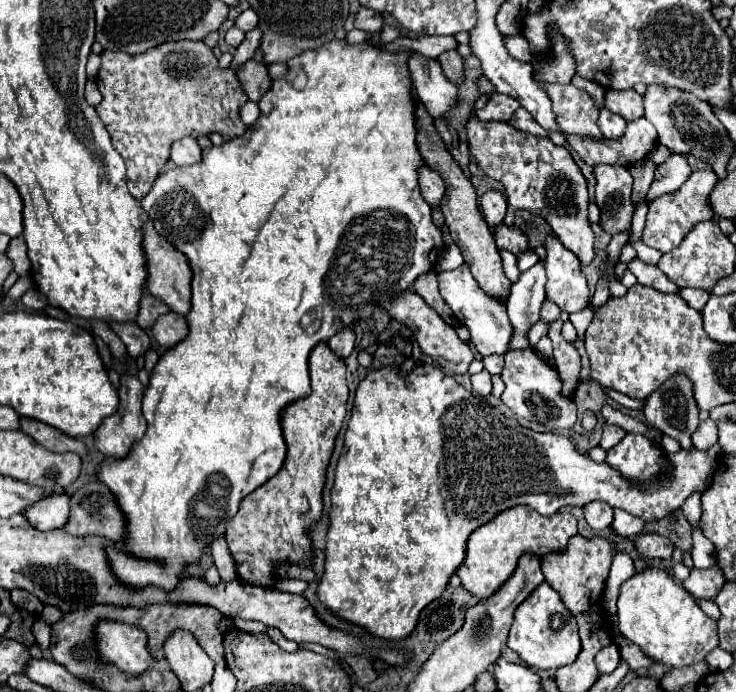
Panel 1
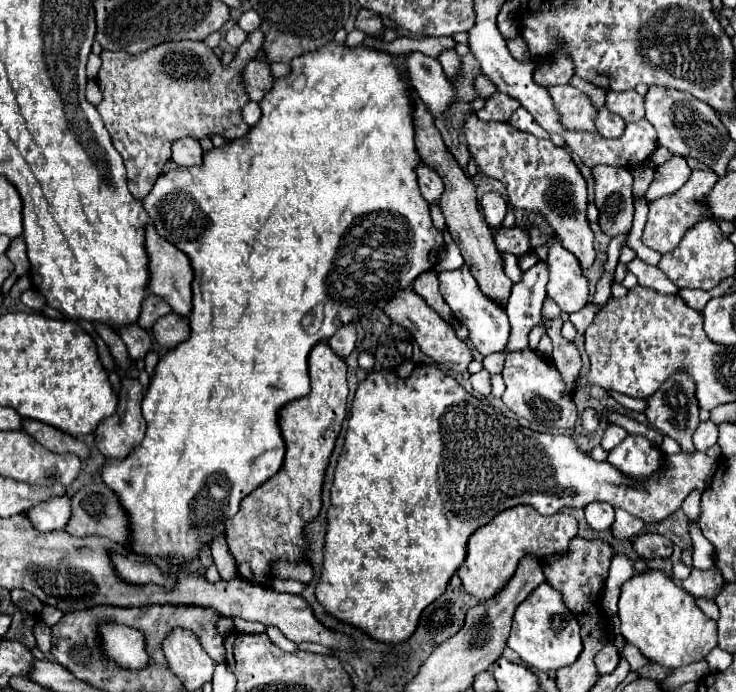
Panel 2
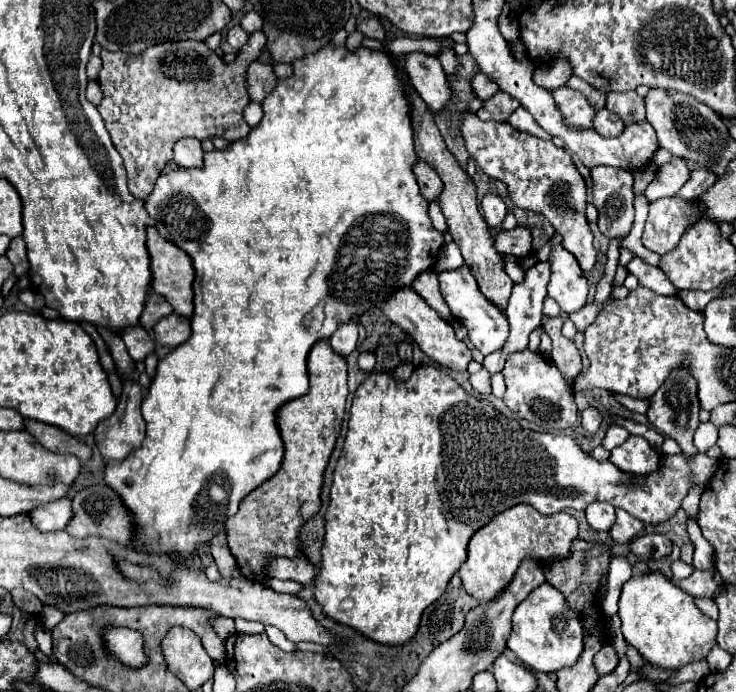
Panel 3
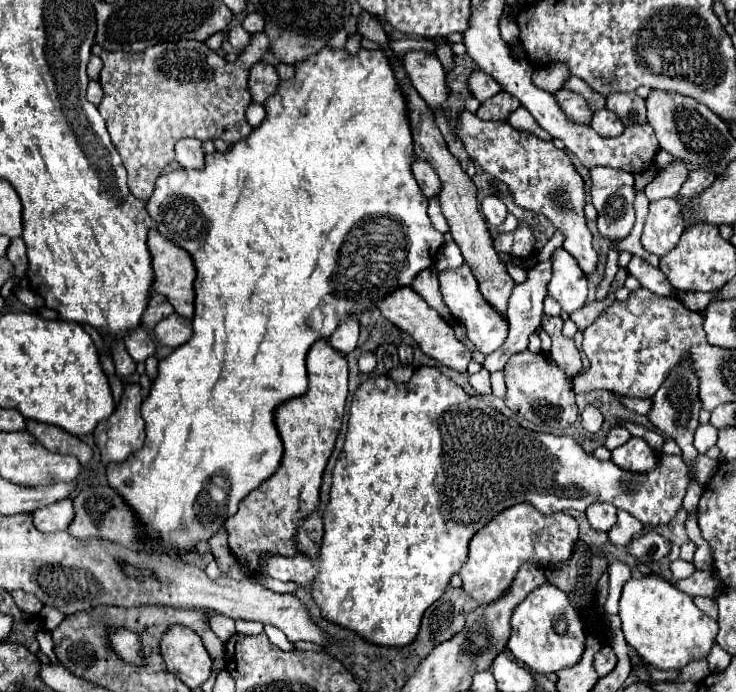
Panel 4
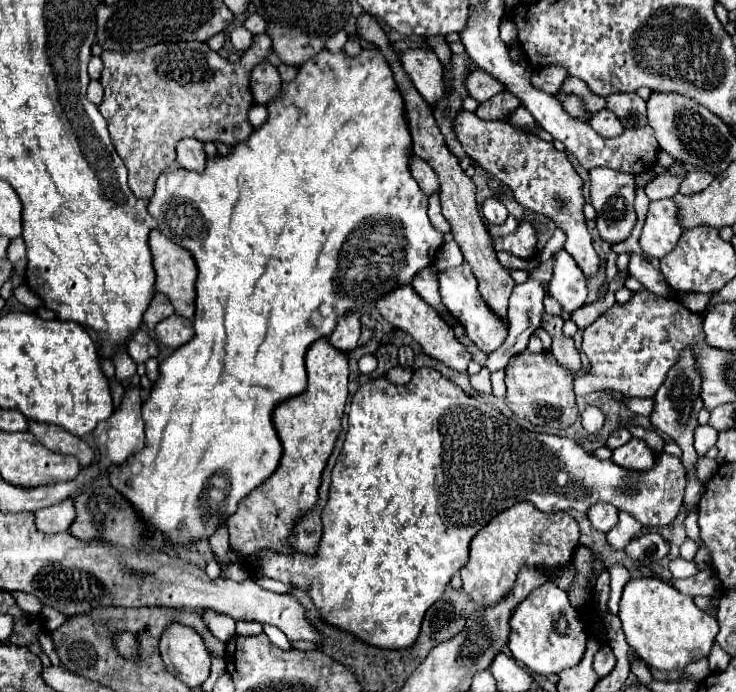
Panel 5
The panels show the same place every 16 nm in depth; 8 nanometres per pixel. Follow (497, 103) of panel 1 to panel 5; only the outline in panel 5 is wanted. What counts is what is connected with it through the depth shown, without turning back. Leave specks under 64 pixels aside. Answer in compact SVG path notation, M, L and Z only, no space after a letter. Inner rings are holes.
M498 92L478 106L476 116L480 120L506 120L518 106L520 100L516 100L516 96L512 96L510 92Z

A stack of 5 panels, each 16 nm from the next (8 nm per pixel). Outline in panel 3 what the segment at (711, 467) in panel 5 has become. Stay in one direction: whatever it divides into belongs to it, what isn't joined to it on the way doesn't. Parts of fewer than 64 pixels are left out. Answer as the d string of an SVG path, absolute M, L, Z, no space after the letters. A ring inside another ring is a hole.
M418 366L414 368L412 376L406 382L400 382L392 376L392 372L372 372L356 390L354 394L354 402L349 410L348 432L346 432L344 442L344 452L338 458L338 466L334 470L334 484L332 484L332 502L328 506L326 512L326 536L324 536L324 546L322 546L322 564L320 564L320 576L316 566L300 556L294 560L288 558L274 558L268 564L268 576L270 578L278 578L278 580L296 580L300 584L310 584L314 578L314 598L316 602L324 608L324 614L328 614L330 618L334 618L340 624L348 624L356 630L360 630L364 636L368 636L370 640L382 642L382 644L404 644L408 642L414 634L416 628L420 624L420 616L424 612L424 608L428 608L428 604L432 604L434 600L438 600L450 578L458 572L458 568L464 564L466 560L466 548L468 548L468 540L470 536L482 528L484 524L488 524L496 514L504 512L506 508L512 508L516 504L530 504L534 506L540 514L554 514L558 510L564 508L576 508L576 510L584 510L586 504L592 502L608 502L614 508L624 508L628 514L632 514L634 518L642 520L644 524L658 524L664 522L668 518L674 516L674 512L682 506L684 496L688 494L688 490L692 486L697 485L701 489L705 489L710 482L715 470L718 466L718 460L710 458L705 453L697 453L693 463L684 456L684 454L676 454L676 456L664 456L662 466L650 474L650 476L628 476L624 472L618 472L614 464L608 462L598 462L594 460L590 454L582 452L580 446L564 434L540 434L534 430L526 430L520 428L516 420L506 418L504 414L496 414L496 408L490 404L484 404L480 398L468 394L456 380L452 380L448 374L444 374L440 368L436 366ZM448 460L448 500L442 504L440 500L440 492L438 492L438 484L436 484L436 472L438 472L438 464L440 470L444 466L444 462Z

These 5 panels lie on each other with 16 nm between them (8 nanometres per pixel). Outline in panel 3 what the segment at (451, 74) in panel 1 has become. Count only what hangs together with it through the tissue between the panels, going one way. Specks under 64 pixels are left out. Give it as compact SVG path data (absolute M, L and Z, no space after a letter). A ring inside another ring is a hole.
M444 48L438 54L438 60L440 60L440 64L442 64L442 68L444 68L444 72L448 76L452 76L456 72L456 68L458 68L458 56L456 56L456 52L452 48Z

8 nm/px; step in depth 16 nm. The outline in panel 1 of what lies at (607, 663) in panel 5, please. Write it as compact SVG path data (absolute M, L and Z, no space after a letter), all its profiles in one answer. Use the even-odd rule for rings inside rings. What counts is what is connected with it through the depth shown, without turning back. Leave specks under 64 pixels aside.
M608 644L596 654L596 666L600 674L608 674L616 670L618 664L620 664L620 650L616 644Z

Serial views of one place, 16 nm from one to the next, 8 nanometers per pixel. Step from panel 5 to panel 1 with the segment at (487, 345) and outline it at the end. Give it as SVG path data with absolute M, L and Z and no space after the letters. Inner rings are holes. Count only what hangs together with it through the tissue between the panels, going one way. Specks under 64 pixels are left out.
M462 264L460 268L452 272L440 272L438 274L438 290L442 300L452 308L454 316L470 330L472 334L472 344L482 356L492 356L492 354L504 354L510 348L512 340L512 324L506 314L506 304L490 294L486 294L474 276L470 274L470 266Z

